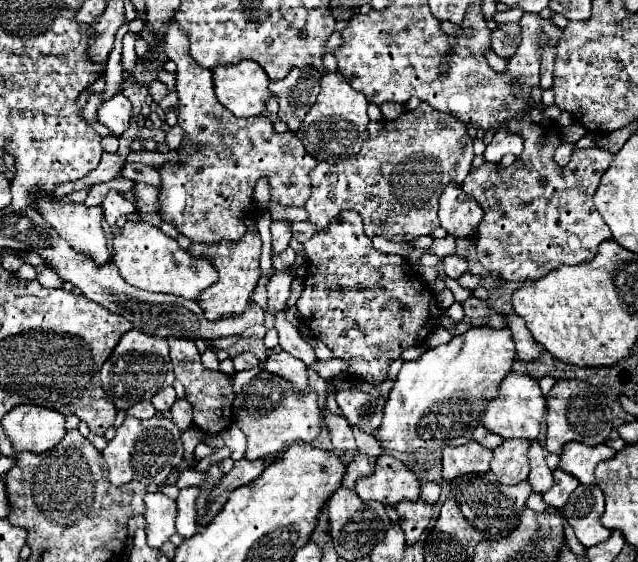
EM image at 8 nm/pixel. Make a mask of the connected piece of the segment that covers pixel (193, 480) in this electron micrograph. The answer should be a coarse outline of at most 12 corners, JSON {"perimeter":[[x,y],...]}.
{"perimeter":[[193,468],[179,474],[177,486],[203,486],[205,474]]}

